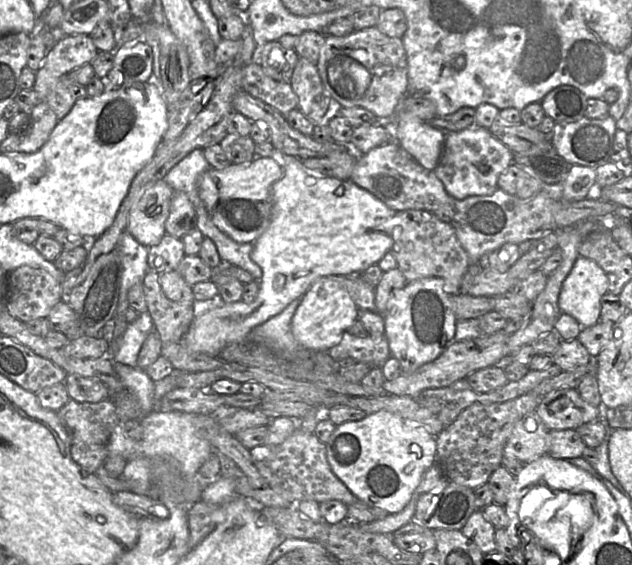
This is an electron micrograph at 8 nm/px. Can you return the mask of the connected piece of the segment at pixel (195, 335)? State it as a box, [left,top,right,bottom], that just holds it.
[183,157,395,357]

